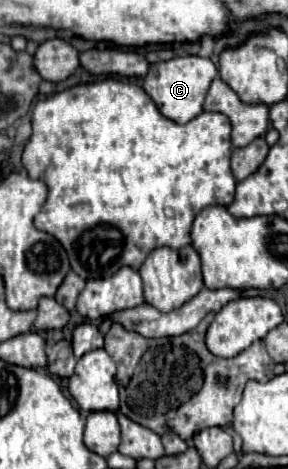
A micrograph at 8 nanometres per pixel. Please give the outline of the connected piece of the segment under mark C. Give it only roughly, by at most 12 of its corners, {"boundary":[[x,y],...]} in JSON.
{"boundary":[[198,55],[150,65],[144,91],[188,123],[204,109],[218,67]]}

